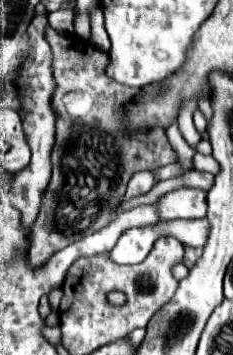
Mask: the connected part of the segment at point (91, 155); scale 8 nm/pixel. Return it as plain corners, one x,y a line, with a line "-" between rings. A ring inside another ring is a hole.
47,26
45,38
53,50
53,78
57,88
51,106
57,116
57,136
51,152
53,176
43,194
41,212
31,228
31,266
45,264
57,250
79,240
81,234
105,228
115,218
113,206
123,200
127,180
135,172
179,160
163,128
139,132
125,124
127,106
139,90
109,80
103,72
109,56
103,50
75,34
61,34
51,26

